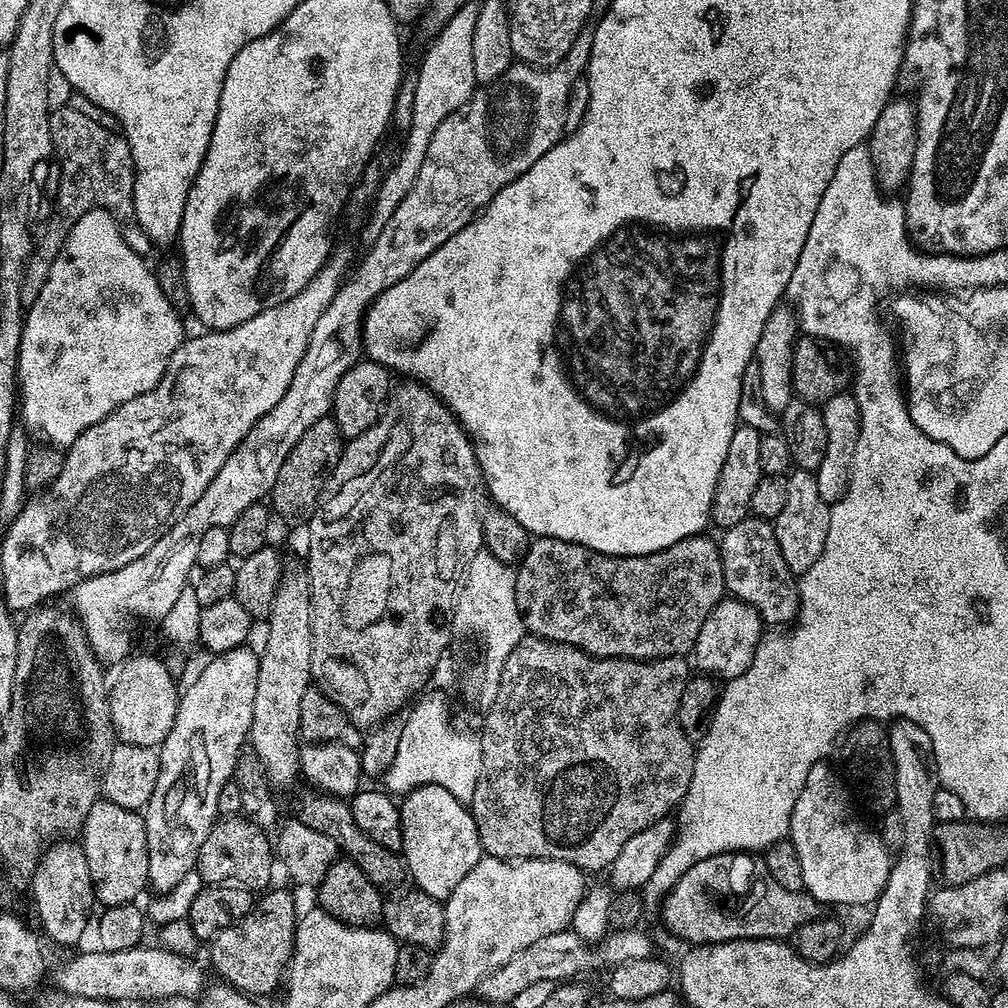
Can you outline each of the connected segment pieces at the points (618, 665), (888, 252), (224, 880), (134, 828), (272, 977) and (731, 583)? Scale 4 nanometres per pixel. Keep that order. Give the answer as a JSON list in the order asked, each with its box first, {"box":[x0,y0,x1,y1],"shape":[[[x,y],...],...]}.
[{"box":[470,634,696,874],"shape":[[[535,634],[525,635],[518,646],[514,646],[510,658],[506,658],[506,666],[502,666],[496,696],[486,708],[488,717],[484,720],[484,733],[479,733],[478,736],[482,750],[482,770],[474,786],[470,811],[478,826],[481,849],[487,855],[496,856],[500,860],[561,860],[570,862],[588,874],[599,868],[608,870],[622,846],[634,834],[667,817],[671,808],[679,809],[683,805],[684,795],[690,790],[696,748],[676,717],[682,690],[689,679],[690,664],[682,656],[667,656],[661,660],[605,660],[603,656],[591,656],[569,644],[544,640]]]},{"box":[786,143,916,352],"shape":[[[867,143],[854,146],[854,150],[846,150],[842,154],[842,162],[838,162],[838,170],[834,170],[834,178],[830,178],[830,186],[826,186],[826,194],[822,194],[822,202],[818,202],[818,214],[814,214],[814,222],[810,222],[810,234],[806,234],[806,246],[802,246],[802,254],[798,258],[798,266],[794,266],[794,274],[790,274],[790,282],[786,293],[792,299],[791,307],[798,317],[799,327],[808,338],[819,338],[837,344],[840,340],[852,340],[852,344],[860,344],[860,352],[864,352],[864,340],[872,340],[872,318],[876,315],[876,291],[880,285],[880,268],[896,268],[896,252],[900,252],[900,268],[916,268],[912,264],[913,243],[908,235],[908,219],[905,216],[905,205],[889,198],[882,191],[876,180],[876,167],[872,161],[872,153]]]},{"box":[195,816,274,890],"shape":[[[228,816],[217,819],[213,824],[210,834],[206,838],[206,842],[202,842],[200,853],[196,859],[195,871],[200,876],[205,885],[214,884],[237,884],[238,887],[249,890],[264,890],[272,883],[272,860],[274,864],[274,844],[258,825],[252,820],[247,820],[244,816]]]},{"box":[82,798,149,906],"shape":[[[100,798],[95,804],[93,804],[91,810],[88,812],[86,818],[84,819],[84,826],[82,829],[82,847],[84,853],[86,854],[86,866],[90,866],[90,878],[92,879],[92,890],[97,901],[101,900],[101,905],[104,906],[118,906],[119,904],[131,904],[137,899],[136,895],[139,894],[143,888],[147,889],[149,887],[148,882],[148,847],[146,846],[146,826],[144,825],[143,815],[139,811],[123,808],[118,806],[114,802]]]},{"box":[208,889,298,998],"shape":[[[269,889],[241,919],[217,932],[208,944],[210,962],[223,983],[253,998],[270,993],[284,978],[295,948],[298,911],[293,896],[284,890]]]},{"box":[719,515,800,626],"shape":[[[749,515],[748,519],[738,522],[734,526],[723,529],[719,537],[720,561],[724,567],[724,587],[735,599],[746,602],[760,616],[765,625],[784,624],[788,626],[796,619],[800,610],[800,590],[794,574],[786,566],[786,558],[782,558],[782,550],[778,546],[776,529],[767,519],[760,519]]]}]

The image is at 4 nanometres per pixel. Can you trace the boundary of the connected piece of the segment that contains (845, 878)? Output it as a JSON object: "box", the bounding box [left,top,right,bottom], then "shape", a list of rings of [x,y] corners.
{"box":[788,762,893,906],"shape":[[[821,762],[810,766],[802,794],[798,794],[798,802],[794,802],[794,810],[790,814],[788,836],[794,850],[798,850],[803,891],[813,896],[822,906],[872,906],[890,878],[893,857],[881,833],[879,836],[878,833],[871,832],[860,821],[860,816],[852,805],[853,793],[849,785],[842,779],[841,773],[837,769],[836,773],[830,765],[831,763]]]}

